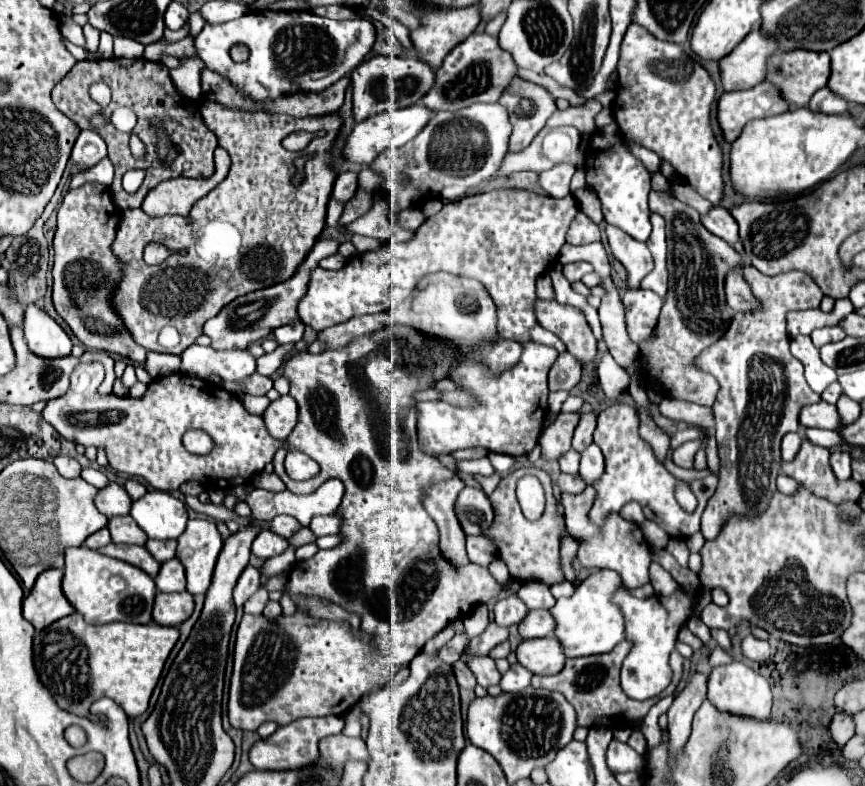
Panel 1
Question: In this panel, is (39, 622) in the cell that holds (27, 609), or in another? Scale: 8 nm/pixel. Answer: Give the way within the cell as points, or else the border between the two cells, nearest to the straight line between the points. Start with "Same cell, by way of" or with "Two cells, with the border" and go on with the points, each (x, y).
Same cell, by way of (37, 612)

